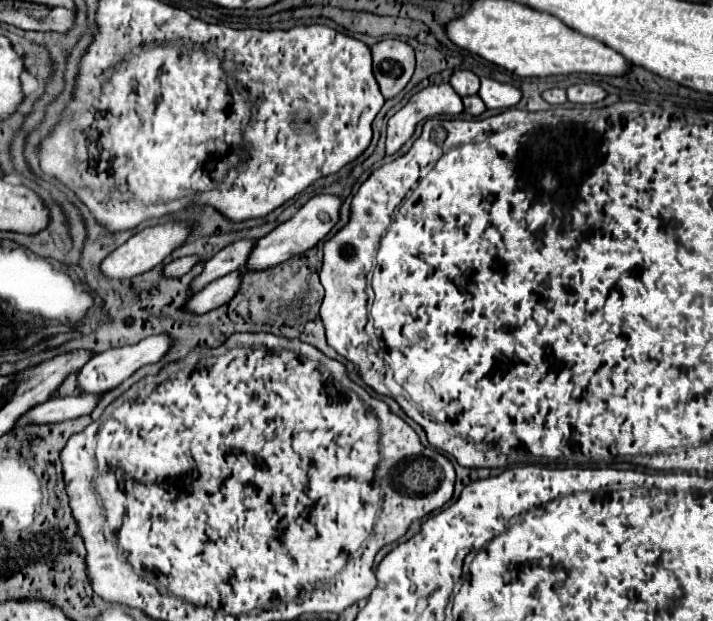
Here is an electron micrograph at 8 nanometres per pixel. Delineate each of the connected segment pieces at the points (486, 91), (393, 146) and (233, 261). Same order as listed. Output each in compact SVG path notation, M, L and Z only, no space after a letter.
M480 78L478 96L484 100L486 108L512 108L522 98L522 92L512 84L500 84L490 78Z
M434 84L416 92L410 102L388 120L386 154L398 152L404 142L414 134L414 128L420 120L440 114L456 116L462 114L462 110L462 98L450 88L450 84Z
M238 240L230 246L226 246L224 250L220 250L218 254L214 254L214 258L210 258L204 264L204 270L200 276L196 276L190 284L190 294L200 292L204 286L208 286L212 280L230 274L234 270L240 270L244 266L244 260L248 258L250 250L252 250L254 242L252 240Z

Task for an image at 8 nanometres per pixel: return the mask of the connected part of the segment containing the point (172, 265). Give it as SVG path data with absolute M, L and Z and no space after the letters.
M186 256L186 258L178 258L178 260L172 260L164 266L164 276L168 278L180 278L184 276L194 264L198 262L196 256Z

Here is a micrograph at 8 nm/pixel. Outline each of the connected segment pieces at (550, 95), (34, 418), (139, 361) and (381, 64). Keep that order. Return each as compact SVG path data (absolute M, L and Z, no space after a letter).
M552 88L552 90L542 92L542 98L544 98L548 104L552 104L552 106L560 106L560 104L566 102L566 90L562 90L562 88Z
M80 394L80 396L68 396L68 398L50 398L44 404L34 406L28 410L14 428L20 428L24 424L52 424L52 422L64 422L72 420L84 414L90 414L98 402L98 396L94 394Z
M166 334L160 336L150 336L134 346L124 346L124 348L110 348L102 354L96 354L80 372L78 372L78 390L80 392L94 392L94 394L102 394L108 392L112 388L116 388L120 382L124 382L132 372L136 372L140 366L150 364L150 362L158 362L166 350L170 346L170 338Z
M388 38L372 46L372 60L380 92L386 98L394 98L412 78L414 50L406 42Z

